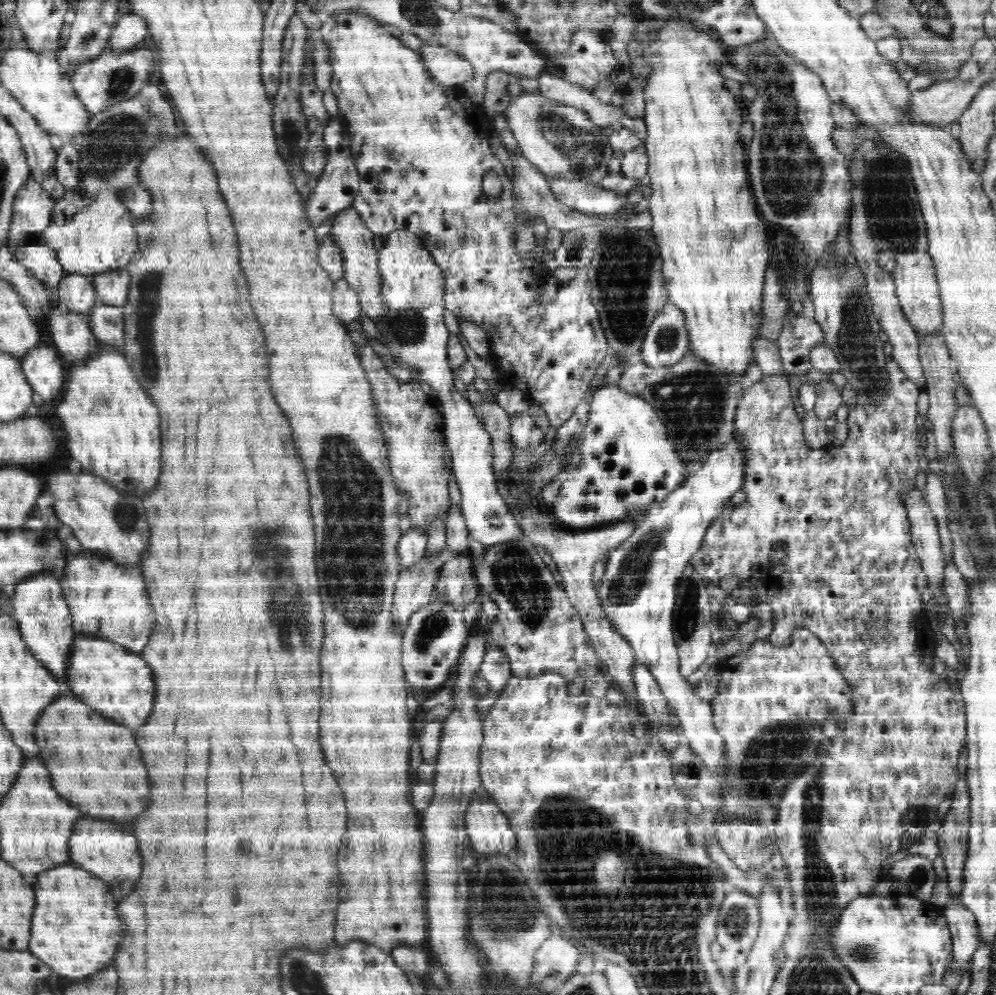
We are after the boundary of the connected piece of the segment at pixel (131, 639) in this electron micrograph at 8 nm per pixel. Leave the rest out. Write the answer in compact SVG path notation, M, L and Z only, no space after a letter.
M74 554L65 564L59 582L64 598L73 620L73 629L76 635L101 638L120 644L128 651L142 652L148 644L154 626L154 611L147 595L147 589L140 566L124 566L122 563L104 556L88 556L88 554Z

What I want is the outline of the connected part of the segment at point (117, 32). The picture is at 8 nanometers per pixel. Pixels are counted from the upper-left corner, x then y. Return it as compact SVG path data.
M136 14L122 16L116 22L116 28L112 30L110 50L112 52L124 52L124 50L136 46L138 42L142 42L146 34L148 34L148 24L146 24L145 18L136 16Z

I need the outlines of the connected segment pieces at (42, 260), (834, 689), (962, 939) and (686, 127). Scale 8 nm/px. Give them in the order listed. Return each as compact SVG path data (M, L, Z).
M28 242L16 250L15 257L46 287L58 287L66 275L57 259L57 251L46 244Z
M799 628L791 632L790 646L782 648L768 639L756 639L748 648L734 655L736 660L728 657L726 666L719 673L717 694L711 700L713 725L726 744L726 754L730 760L730 778L732 788L724 790L722 810L712 812L712 820L720 824L720 820L742 818L758 822L764 826L776 824L776 812L780 804L780 796L784 796L786 784L791 786L792 780L800 776L812 766L812 760L818 757L818 746L824 738L820 734L820 724L830 720L830 712L836 716L852 714L852 691L846 686L846 680L840 674L834 660L828 656L826 646L818 640L815 633L807 628Z
M952 898L945 907L943 915L951 932L953 962L957 968L966 971L979 946L976 918L970 910Z
M666 21L658 30L657 38L641 46L641 55L644 60L649 62L652 67L651 73L646 79L646 88L644 90L644 99L646 99L645 113L643 121L646 125L647 136L645 138L645 151L649 160L647 168L648 178L652 188L652 194L649 199L649 209L652 215L651 230L653 231L655 243L660 248L662 258L662 276L665 288L669 293L669 299L672 304L680 308L685 317L685 328L689 335L690 354L696 356L707 364L714 364L719 370L727 375L742 377L745 379L745 385L748 384L746 370L754 359L754 349L752 342L760 339L759 329L762 324L762 302L764 302L763 292L767 268L768 256L770 256L770 246L766 239L766 222L762 219L757 207L754 207L754 197L750 191L749 176L744 158L744 146L740 142L740 128L744 124L744 108L732 96L726 86L724 86L724 76L720 74L720 68L730 64L728 60L728 50L716 40L716 36L706 36L704 32L694 32L695 28L688 28L686 23L676 23L676 21Z

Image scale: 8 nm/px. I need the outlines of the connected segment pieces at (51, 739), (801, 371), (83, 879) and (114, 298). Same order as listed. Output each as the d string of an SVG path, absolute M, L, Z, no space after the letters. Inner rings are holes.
M74 696L70 697L59 697L56 699L56 704L50 703L40 714L35 724L35 741L39 747L40 760L44 760L44 764L48 766L48 773L52 774L52 785L56 788L56 793L60 794L60 797L76 804L83 813L83 817L90 817L94 819L103 819L108 821L116 822L118 820L132 821L134 818L140 816L149 807L152 798L148 798L151 794L153 787L151 786L150 780L148 780L148 774L146 774L147 766L142 764L143 757L140 752L139 745L135 741L135 733L131 728L126 728L123 724L116 724L116 721L111 721L104 716L98 716L98 713L93 709L92 706L86 704L82 700L76 699Z
M813 300L803 302L803 305L803 314L788 312L784 320L784 330L777 341L782 369L788 376L806 375L812 366L810 350L814 345L824 343L824 331L816 323Z
M69 863L51 868L36 877L32 884L36 888L36 912L32 914L32 932L30 932L30 944L27 950L36 958L44 960L44 964L62 977L84 979L90 974L100 972L114 958L120 938L116 900L112 894L104 894L104 892L111 892L108 883L91 872Z
M125 269L108 271L91 277L99 303L121 308L126 304L128 292L130 292L131 276Z

